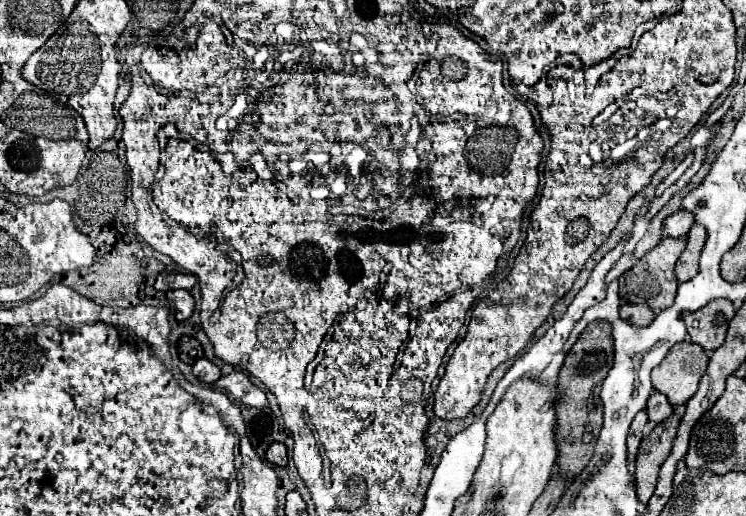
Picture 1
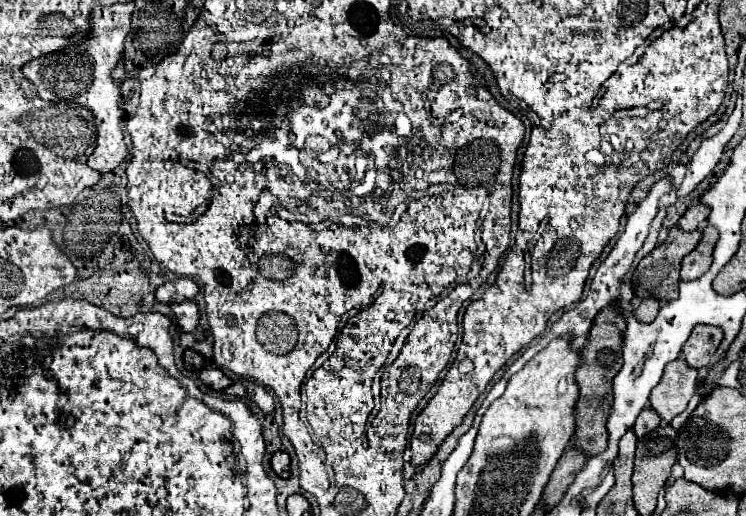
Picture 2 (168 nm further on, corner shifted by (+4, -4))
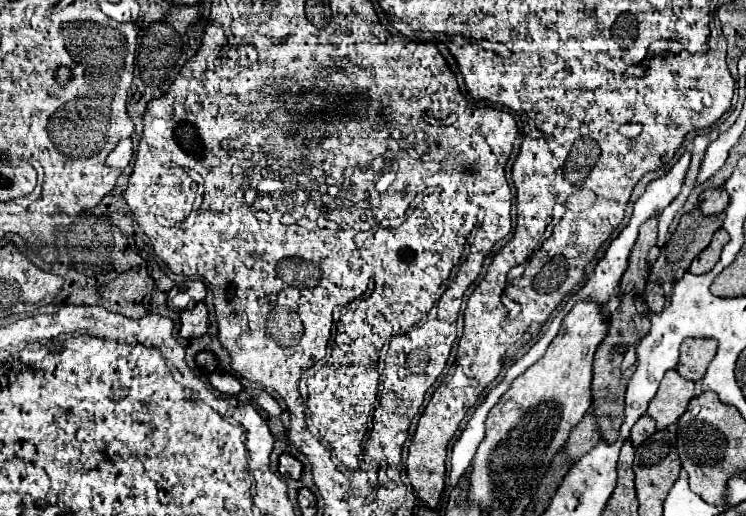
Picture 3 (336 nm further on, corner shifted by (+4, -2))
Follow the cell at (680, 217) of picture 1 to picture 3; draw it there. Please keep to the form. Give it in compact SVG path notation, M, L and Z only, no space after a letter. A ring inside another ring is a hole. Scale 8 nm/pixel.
M723 188L705 190L699 198L699 208L703 214L721 214L729 204L729 194Z

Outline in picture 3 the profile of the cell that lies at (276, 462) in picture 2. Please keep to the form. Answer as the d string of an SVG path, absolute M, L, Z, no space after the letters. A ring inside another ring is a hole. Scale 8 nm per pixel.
M281 454L281 458L279 458L279 472L281 472L281 476L285 476L285 478L293 478L293 480L299 480L301 478L301 474L303 474L303 464L295 458L295 456L291 456L291 454Z

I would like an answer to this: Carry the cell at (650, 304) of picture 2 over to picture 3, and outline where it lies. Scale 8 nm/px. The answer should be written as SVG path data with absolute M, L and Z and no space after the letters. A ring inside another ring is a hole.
M647 282L647 288L645 288L645 300L649 302L651 312L661 312L663 306L665 306L665 292L663 292L661 284Z

